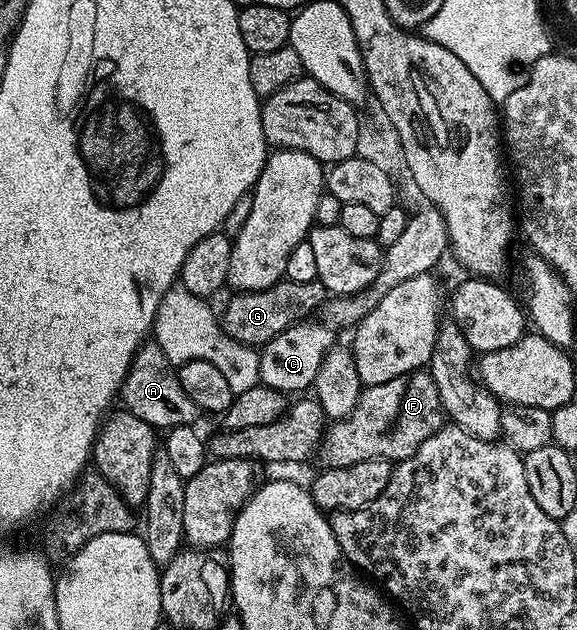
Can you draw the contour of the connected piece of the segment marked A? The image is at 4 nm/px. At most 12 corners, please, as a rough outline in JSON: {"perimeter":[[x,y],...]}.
{"perimeter":[[147,340],[134,354],[121,405],[165,432],[200,411],[175,363]]}

